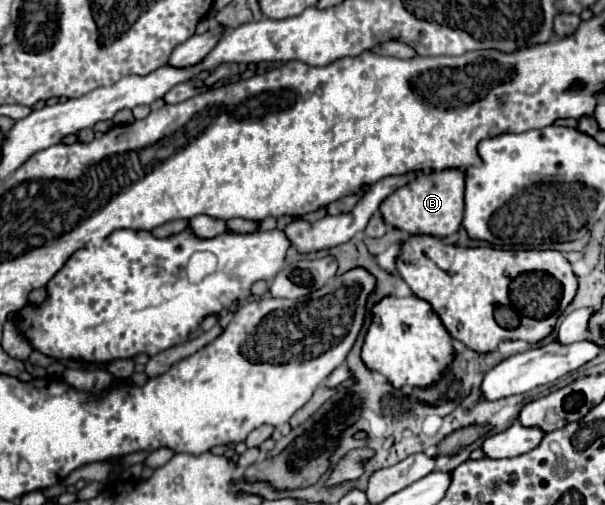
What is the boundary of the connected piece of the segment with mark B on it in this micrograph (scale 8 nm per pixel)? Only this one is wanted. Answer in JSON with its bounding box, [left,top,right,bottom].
[380,170,464,236]

